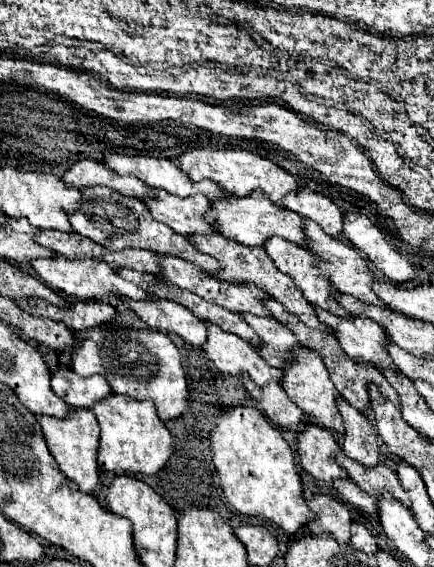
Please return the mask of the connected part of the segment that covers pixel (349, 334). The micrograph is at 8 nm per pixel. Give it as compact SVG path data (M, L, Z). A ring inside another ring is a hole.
M317 307L315 311L319 321L333 329L335 337L339 339L341 347L349 357L353 357L355 361L371 363L373 367L397 369L387 353L389 335L385 333L385 329L381 329L381 325L377 325L377 321L357 315L353 315L351 319L341 319Z

